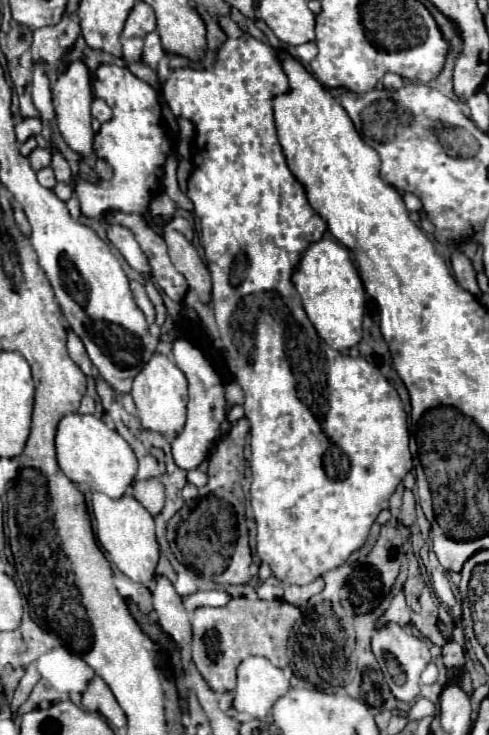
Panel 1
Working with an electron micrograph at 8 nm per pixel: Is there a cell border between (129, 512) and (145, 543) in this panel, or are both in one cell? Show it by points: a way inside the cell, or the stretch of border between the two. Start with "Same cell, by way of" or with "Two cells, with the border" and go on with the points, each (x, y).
Same cell, by way of (127, 531)

